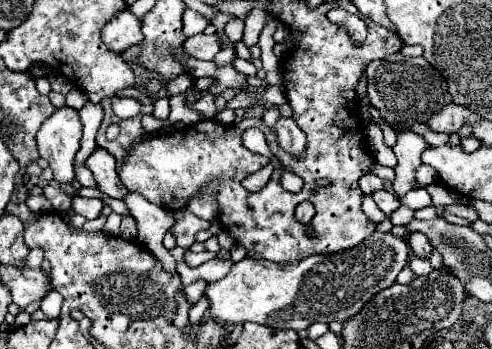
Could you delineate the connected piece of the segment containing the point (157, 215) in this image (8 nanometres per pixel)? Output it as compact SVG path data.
M132 191L126 195L124 201L128 203L128 209L138 223L138 241L144 243L146 249L158 257L158 261L162 263L166 273L174 275L176 273L176 259L162 245L166 231L174 223L172 211L160 209L158 205L148 203L148 199L144 199L144 197L140 197L138 193L132 193Z

